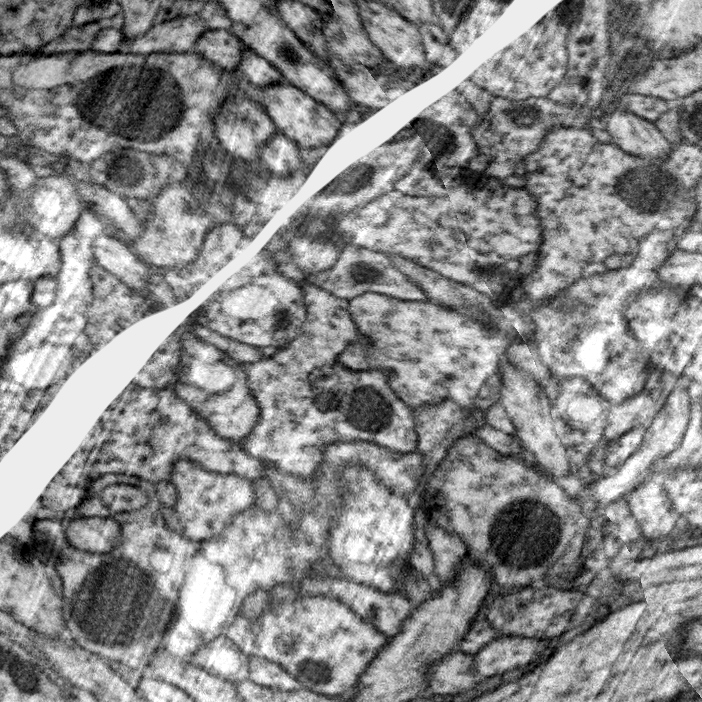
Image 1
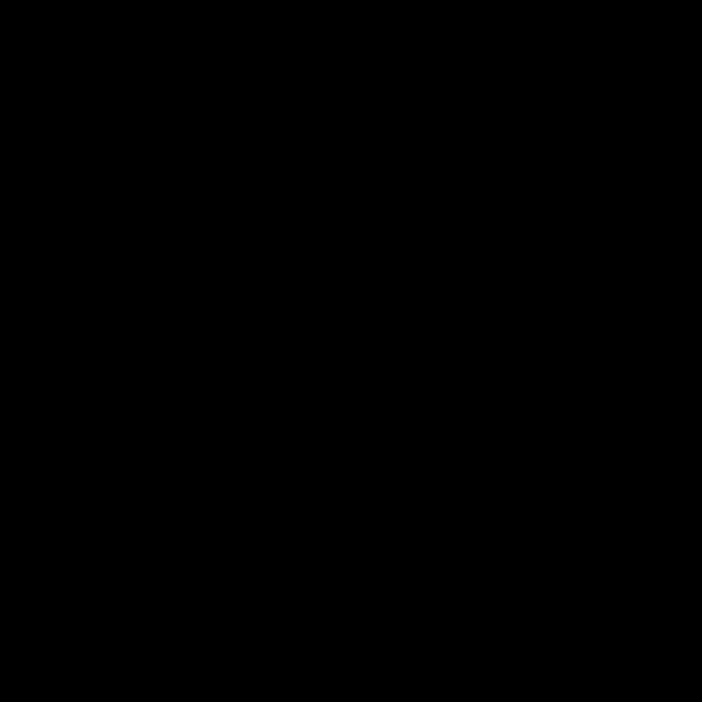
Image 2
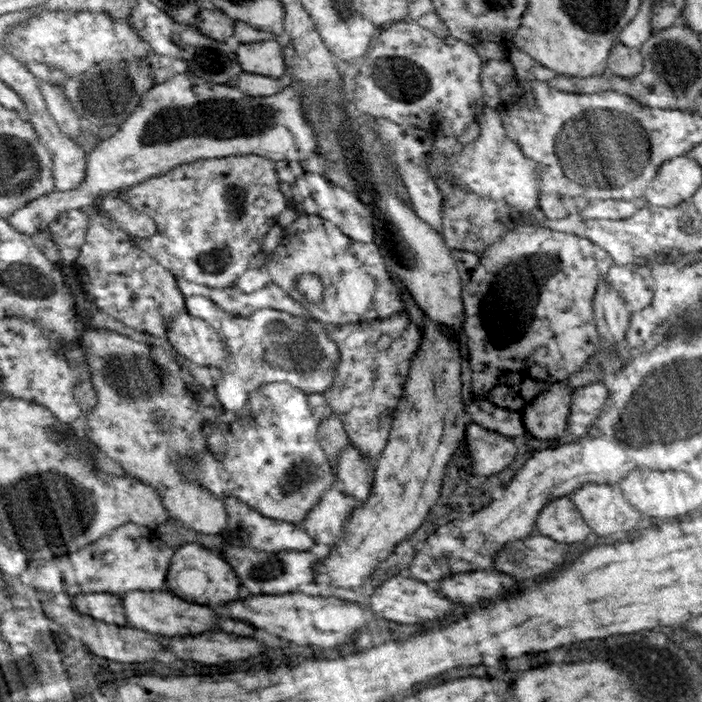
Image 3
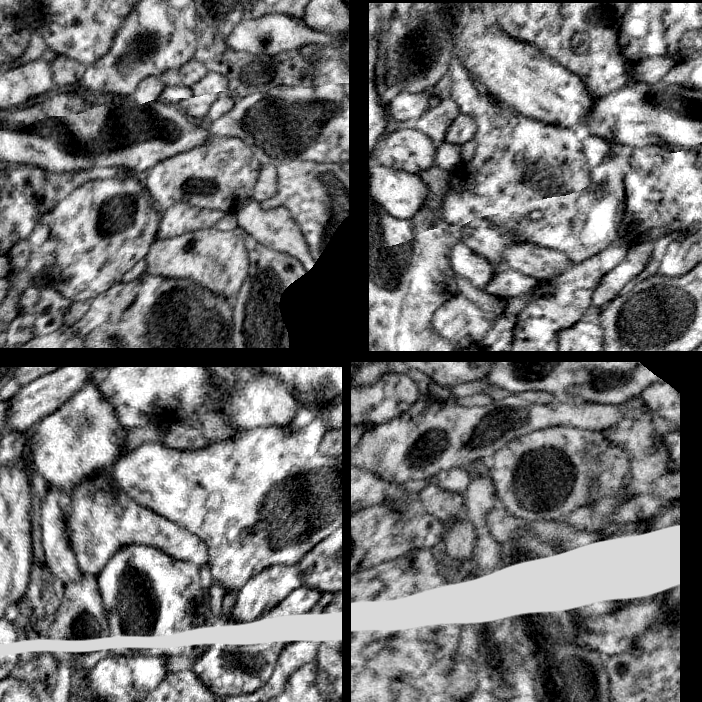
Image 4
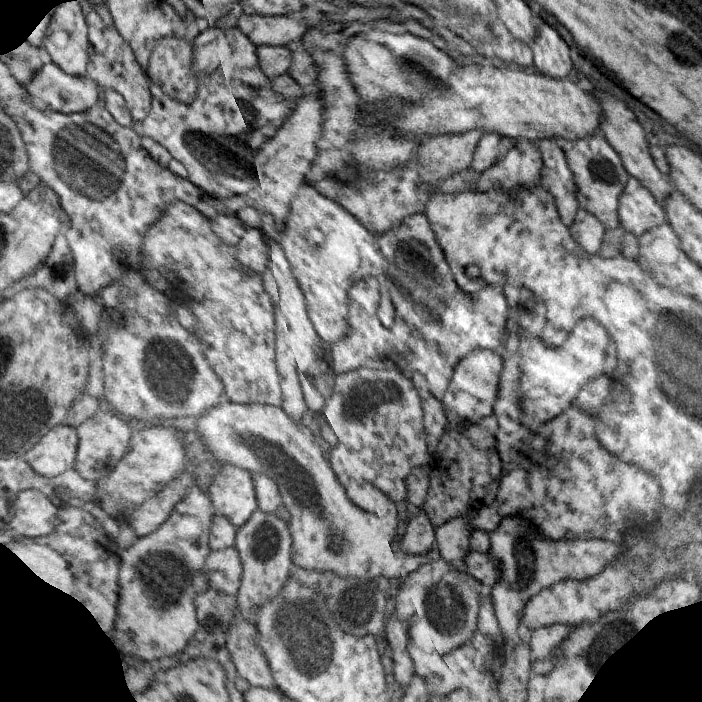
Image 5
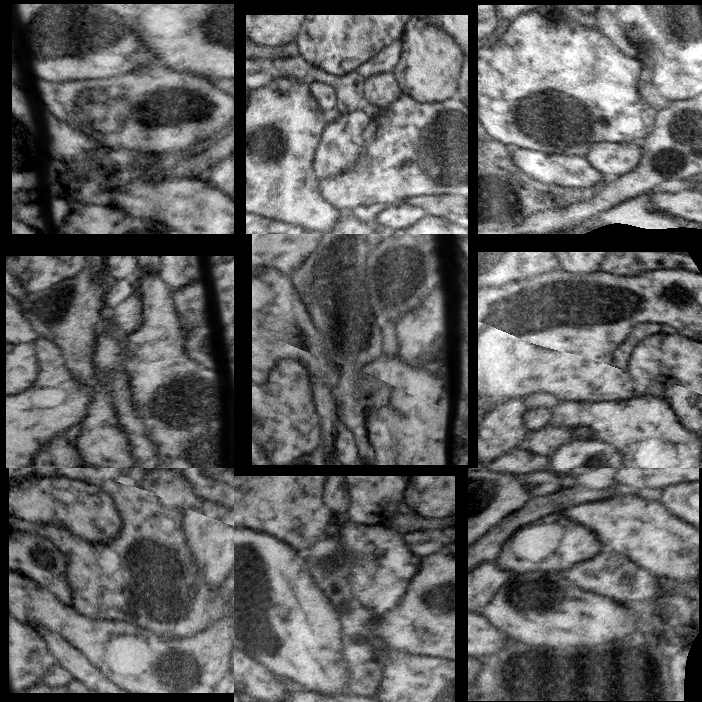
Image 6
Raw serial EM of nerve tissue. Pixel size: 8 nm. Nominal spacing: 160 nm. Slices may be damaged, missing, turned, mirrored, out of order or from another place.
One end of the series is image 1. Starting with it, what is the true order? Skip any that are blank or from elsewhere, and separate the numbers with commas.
1, 5, 3, 4, 6

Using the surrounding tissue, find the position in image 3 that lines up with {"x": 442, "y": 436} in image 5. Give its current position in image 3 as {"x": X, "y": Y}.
{"x": 156, "y": 273}

